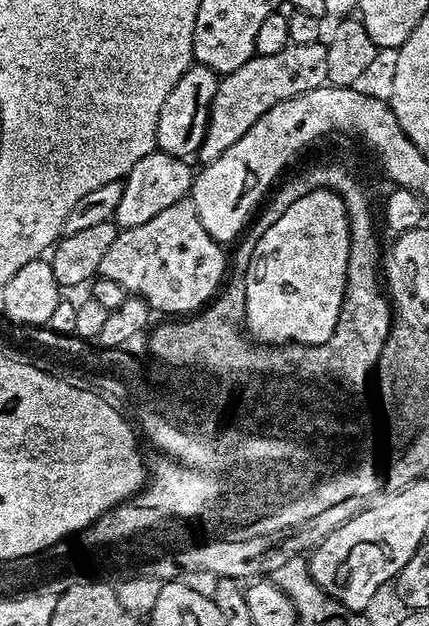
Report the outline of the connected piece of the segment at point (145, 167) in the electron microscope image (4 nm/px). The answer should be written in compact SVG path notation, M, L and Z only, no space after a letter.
M159 150L146 154L146 158L138 158L123 179L124 189L115 212L115 223L121 229L142 226L142 222L150 222L154 214L162 214L162 210L174 206L174 202L185 199L192 191L194 179L194 168L188 163L185 157L171 156Z

